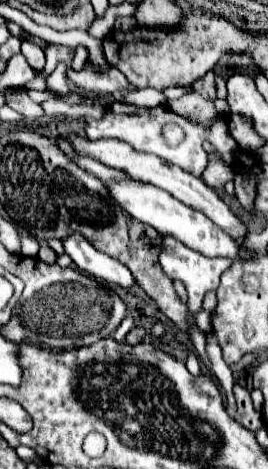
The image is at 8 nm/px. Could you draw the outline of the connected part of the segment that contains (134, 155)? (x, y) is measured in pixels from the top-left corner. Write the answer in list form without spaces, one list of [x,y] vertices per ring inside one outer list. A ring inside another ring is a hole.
[[[69,133],[61,139],[69,139],[69,143],[73,143],[73,147],[77,147],[77,151],[81,151],[83,155],[89,155],[91,159],[97,159],[101,163],[107,163],[107,167],[113,167],[113,169],[119,169],[119,171],[125,171],[129,173],[133,179],[137,181],[143,181],[143,183],[151,183],[155,187],[161,187],[165,191],[169,191],[173,197],[177,197],[179,201],[183,201],[185,205],[205,213],[213,223],[217,223],[221,229],[225,229],[233,239],[237,239],[239,243],[239,253],[241,255],[247,255],[243,251],[243,239],[245,239],[245,225],[241,223],[241,219],[217,197],[217,193],[207,187],[203,183],[203,179],[199,177],[193,177],[191,173],[183,171],[181,167],[177,165],[171,165],[171,163],[165,163],[161,157],[153,155],[153,153],[139,153],[139,151],[133,151],[133,147],[129,147],[129,143],[125,141],[117,141],[117,139],[97,139],[97,141],[91,141],[91,139],[85,139],[83,135],[77,135],[77,133]]]

